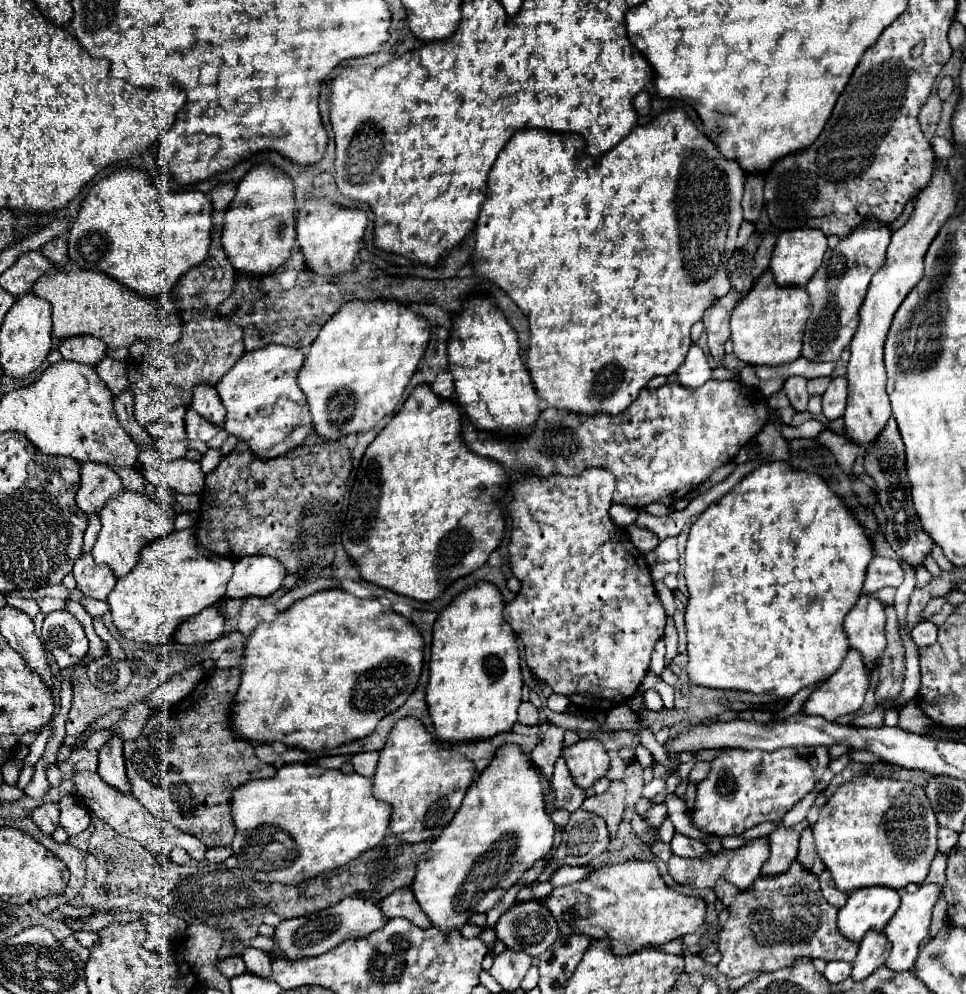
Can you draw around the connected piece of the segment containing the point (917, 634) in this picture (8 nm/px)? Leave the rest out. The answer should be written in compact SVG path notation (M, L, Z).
M920 621L912 629L912 639L918 647L926 647L926 645L932 645L936 641L936 633L938 633L938 627L932 621Z

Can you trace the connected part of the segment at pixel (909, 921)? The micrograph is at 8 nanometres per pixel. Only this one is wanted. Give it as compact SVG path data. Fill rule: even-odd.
M922 885L918 891L902 895L902 903L900 903L898 911L894 913L894 917L884 927L884 933L888 935L888 939L892 943L892 951L890 951L890 957L886 961L886 965L892 971L906 971L906 969L914 967L914 961L916 961L916 955L918 955L918 945L928 937L932 907L940 899L940 895L942 895L940 885Z

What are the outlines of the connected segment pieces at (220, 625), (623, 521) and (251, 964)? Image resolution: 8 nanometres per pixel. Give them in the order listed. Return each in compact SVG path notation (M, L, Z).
M206 607L198 615L186 619L174 633L182 645L200 645L218 639L224 633L224 619L216 607Z
M612 505L610 507L610 517L616 525L620 527L628 527L636 521L638 517L638 511L636 509L630 509L630 507L622 507L622 505Z
M246 947L242 953L242 959L246 963L246 971L260 975L260 977L270 977L270 959L264 951L254 949L254 947Z

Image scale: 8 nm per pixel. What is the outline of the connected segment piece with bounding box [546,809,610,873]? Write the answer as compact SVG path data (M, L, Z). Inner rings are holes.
M578 809L570 815L570 823L564 829L562 843L556 849L556 855L548 863L546 871L554 873L562 865L576 865L574 853L578 853L578 865L586 865L596 855L606 851L608 843L610 843L610 837L608 837L608 827L604 819L590 811ZM594 821L598 821L598 829Z

